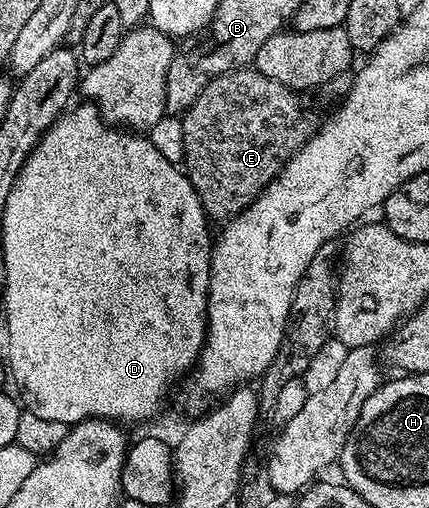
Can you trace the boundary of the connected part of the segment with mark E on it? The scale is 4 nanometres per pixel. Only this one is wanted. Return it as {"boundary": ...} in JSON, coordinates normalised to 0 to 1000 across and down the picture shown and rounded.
{"boundary":[[[555,136],[550,140],[531,140],[510,152],[501,152],[478,169],[466,183],[455,191],[455,199],[443,211],[420,228],[422,244],[427,246],[427,335],[438,344],[445,364],[455,372],[455,380],[464,388],[464,396],[473,404],[480,425],[490,433],[531,435],[545,423],[555,423],[566,411],[576,411],[576,404],[585,404],[585,396],[594,396],[594,388],[629,356],[646,346],[655,327],[671,317],[681,305],[709,285],[720,268],[734,256],[734,242],[720,236],[720,226],[711,219],[702,219],[704,189],[685,179],[678,171],[650,167],[650,159],[632,159],[632,152],[613,152],[613,144],[604,144],[597,136]]]}

